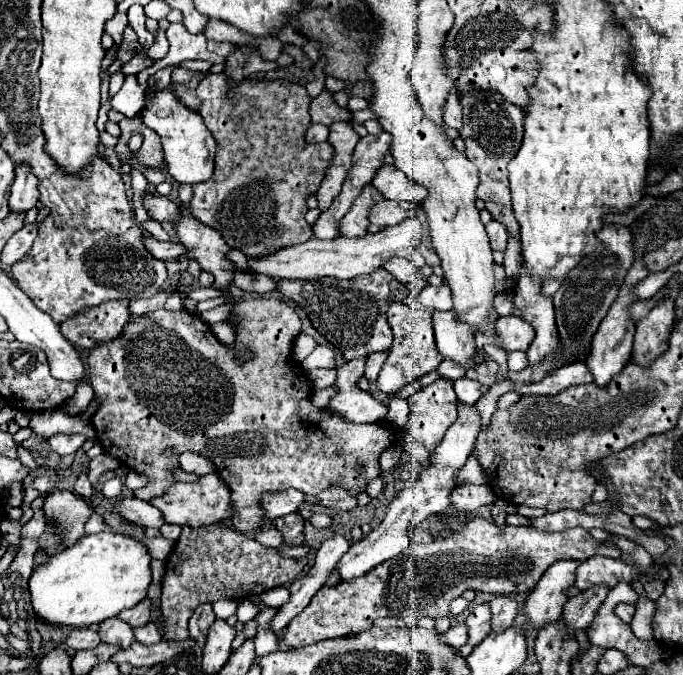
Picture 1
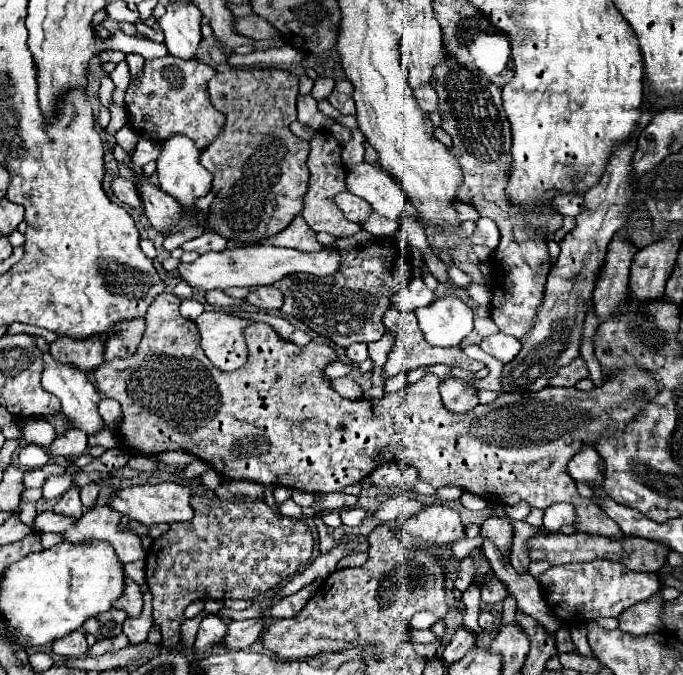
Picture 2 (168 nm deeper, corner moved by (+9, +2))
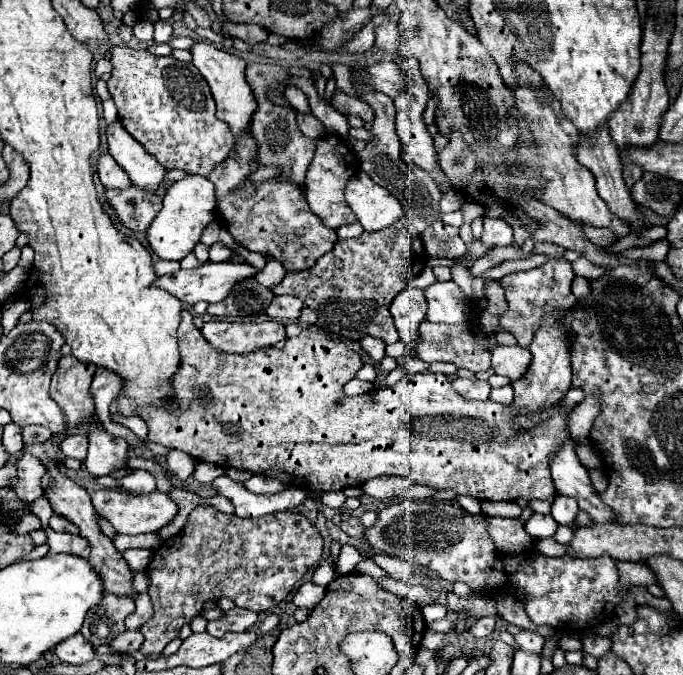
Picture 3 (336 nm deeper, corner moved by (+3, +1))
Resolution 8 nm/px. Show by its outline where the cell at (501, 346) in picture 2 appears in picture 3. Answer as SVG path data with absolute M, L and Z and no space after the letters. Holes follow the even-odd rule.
M495 344L495 348L491 350L491 358L495 374L517 380L527 370L527 364L531 362L531 352L527 348L521 348L519 344Z

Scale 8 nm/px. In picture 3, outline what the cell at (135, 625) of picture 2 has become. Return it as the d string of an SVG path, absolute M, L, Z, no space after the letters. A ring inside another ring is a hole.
M141 592L135 598L135 604L137 604L137 610L131 616L127 616L127 620L125 620L127 630L139 630L153 616L153 604L151 604L151 598L147 592Z

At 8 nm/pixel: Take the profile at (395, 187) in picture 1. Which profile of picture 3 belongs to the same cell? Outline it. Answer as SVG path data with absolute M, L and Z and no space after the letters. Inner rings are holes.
M363 170L347 180L345 200L367 232L385 230L399 222L405 214L399 200L375 184Z

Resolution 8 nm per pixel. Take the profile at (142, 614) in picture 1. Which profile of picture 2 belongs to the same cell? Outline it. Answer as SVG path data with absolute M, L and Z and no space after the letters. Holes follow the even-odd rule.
M129 577L125 579L125 591L121 593L121 599L117 599L115 607L127 611L127 615L135 617L141 613L141 607L143 607L143 599L141 599L141 589L135 581L131 581Z

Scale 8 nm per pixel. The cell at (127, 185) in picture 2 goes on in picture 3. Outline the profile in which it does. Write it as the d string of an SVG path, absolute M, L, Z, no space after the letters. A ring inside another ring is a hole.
M103 154L99 158L99 162L97 162L97 174L99 174L99 180L103 182L105 188L111 188L111 190L131 188L129 176L125 174L125 170L109 154Z

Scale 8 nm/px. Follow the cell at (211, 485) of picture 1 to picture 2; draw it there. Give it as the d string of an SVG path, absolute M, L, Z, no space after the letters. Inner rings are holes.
M159 483L159 485L135 485L121 491L115 491L107 497L107 505L119 511L121 515L139 521L143 525L159 525L159 523L175 523L193 519L193 509L189 505L191 493L187 487L177 483Z

